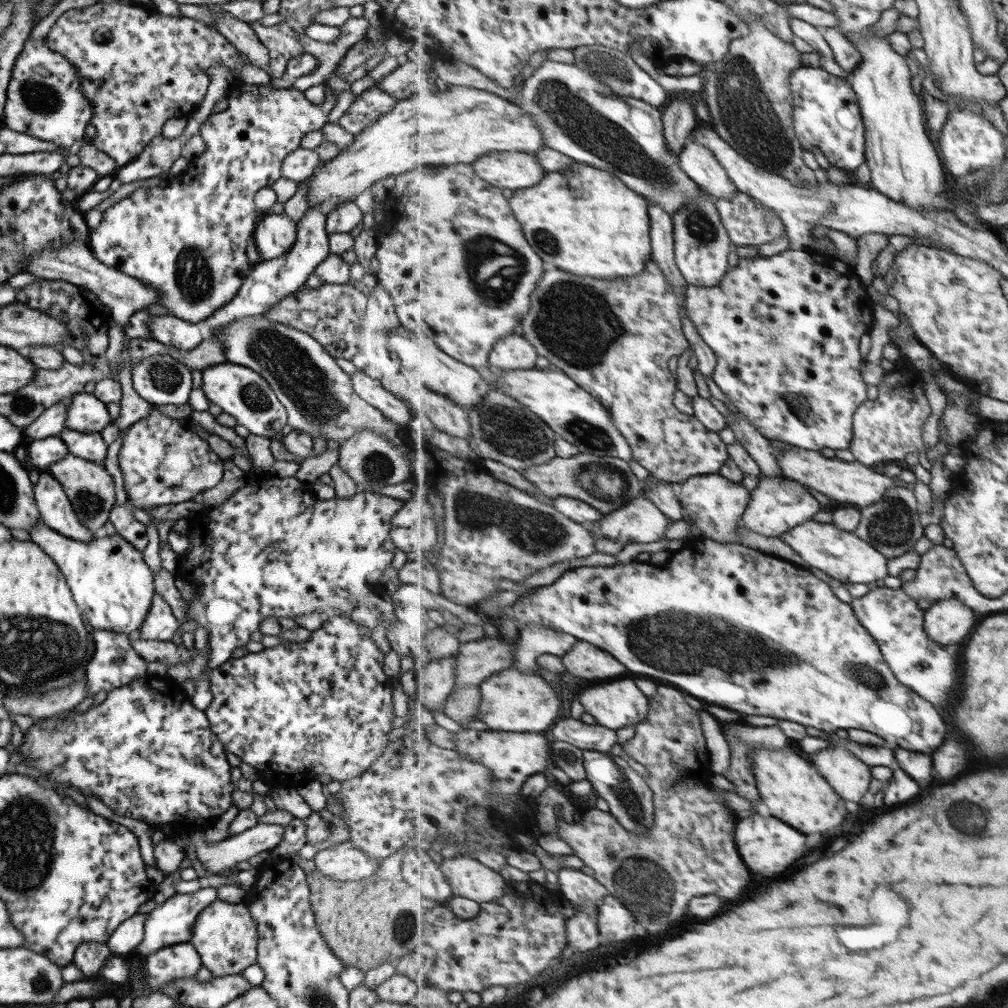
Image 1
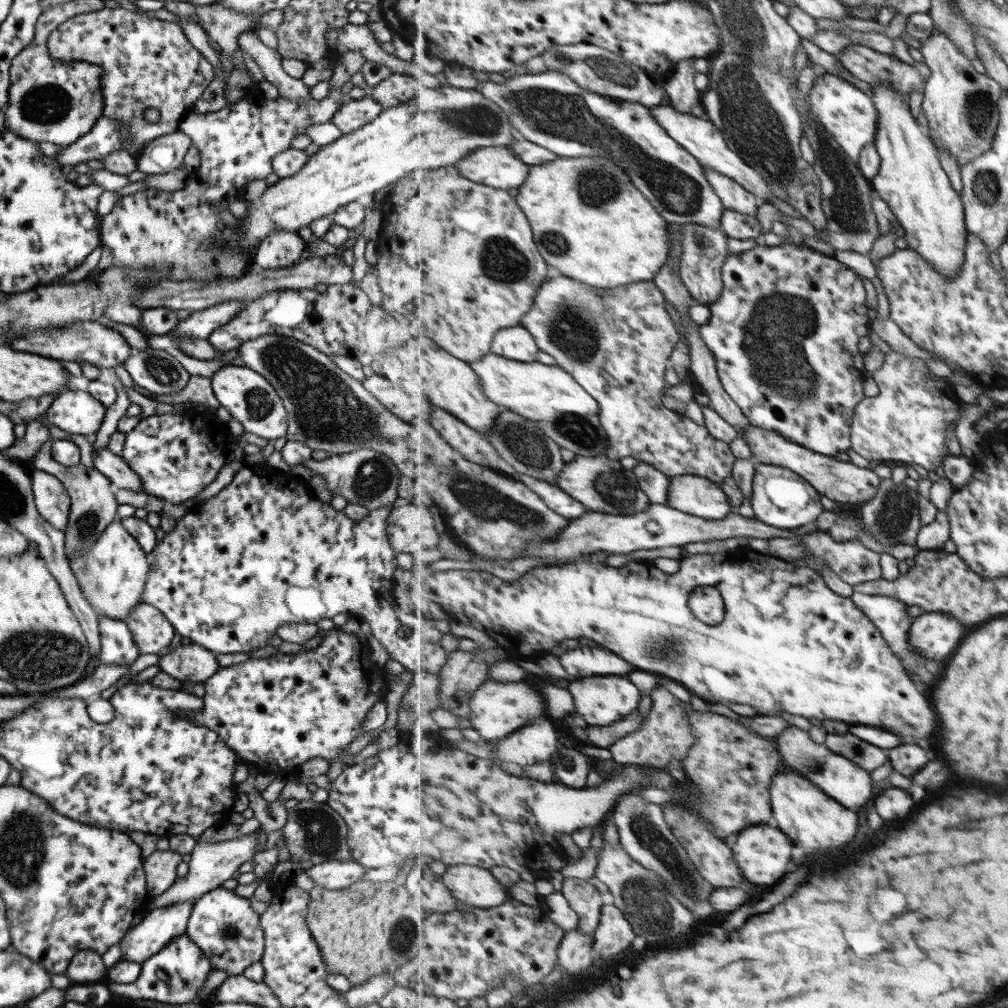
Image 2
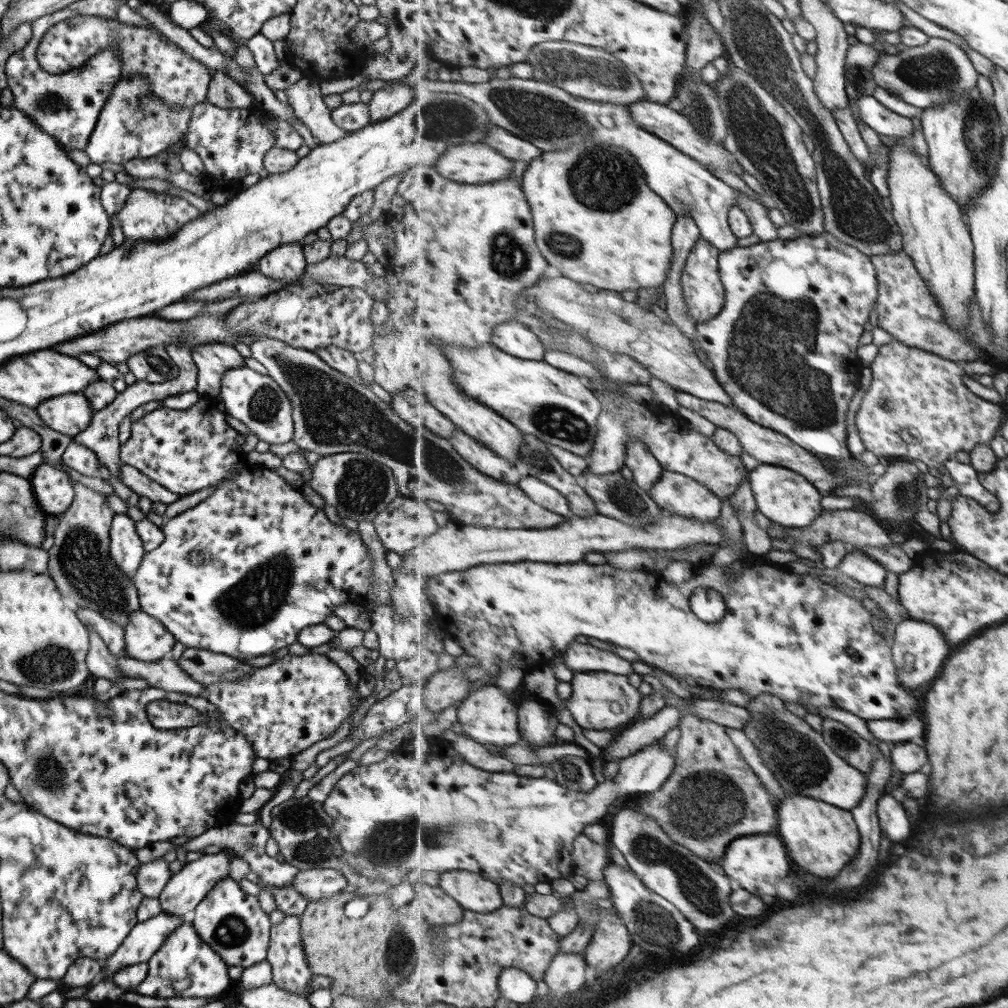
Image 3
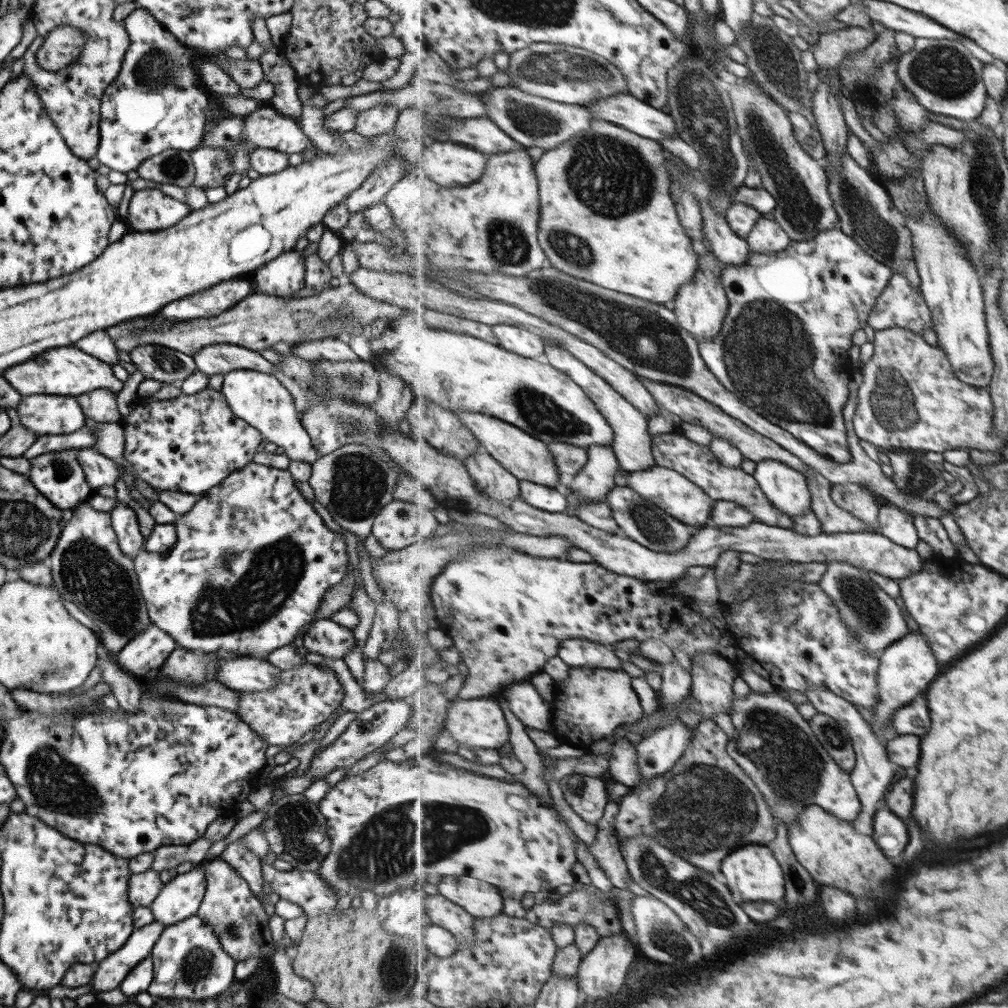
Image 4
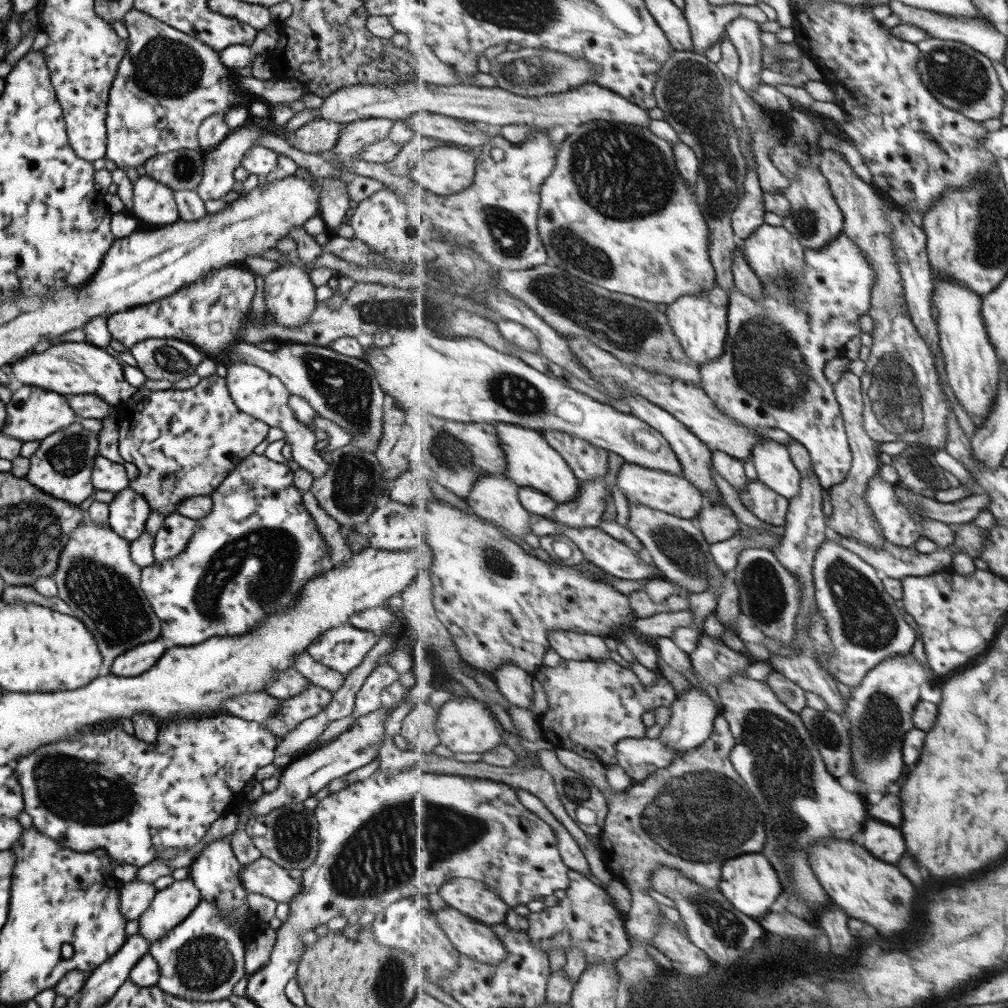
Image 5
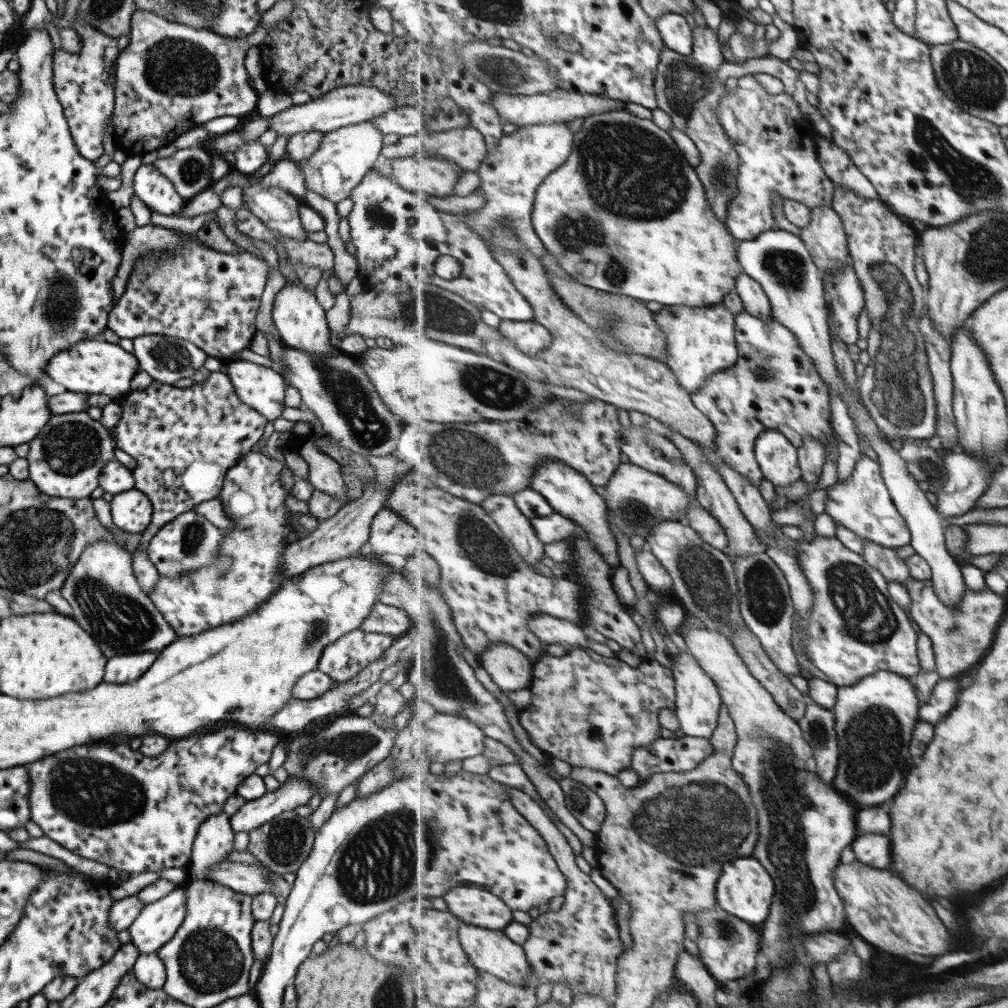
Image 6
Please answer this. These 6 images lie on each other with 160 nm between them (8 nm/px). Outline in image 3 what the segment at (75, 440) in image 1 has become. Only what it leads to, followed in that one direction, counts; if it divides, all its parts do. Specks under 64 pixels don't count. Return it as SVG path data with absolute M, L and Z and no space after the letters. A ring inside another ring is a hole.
M120 462L120 476L118 478L133 493L139 497L147 498L151 503L168 505L180 498L179 494L171 494L170 490L149 480L141 472L122 462Z

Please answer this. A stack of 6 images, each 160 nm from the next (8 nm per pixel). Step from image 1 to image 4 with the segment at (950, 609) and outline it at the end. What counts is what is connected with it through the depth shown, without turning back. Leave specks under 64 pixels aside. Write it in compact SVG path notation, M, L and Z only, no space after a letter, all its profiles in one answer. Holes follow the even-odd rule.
M910 629L910 633L894 645L889 645L880 658L882 664L881 669L878 670L878 690L882 692L883 702L875 708L875 720L871 725L879 742L887 744L897 736L891 726L895 711L910 705L916 696L923 696L927 692L930 684L939 676L939 661L934 655L933 647L926 641L926 635L915 629Z

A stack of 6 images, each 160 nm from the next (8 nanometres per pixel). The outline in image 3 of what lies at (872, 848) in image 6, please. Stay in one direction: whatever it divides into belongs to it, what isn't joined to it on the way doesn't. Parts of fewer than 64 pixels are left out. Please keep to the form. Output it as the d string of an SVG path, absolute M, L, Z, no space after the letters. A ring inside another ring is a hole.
M883 796L879 802L879 818L881 828L887 838L893 842L901 842L911 836L911 818L901 802L897 802L893 796Z

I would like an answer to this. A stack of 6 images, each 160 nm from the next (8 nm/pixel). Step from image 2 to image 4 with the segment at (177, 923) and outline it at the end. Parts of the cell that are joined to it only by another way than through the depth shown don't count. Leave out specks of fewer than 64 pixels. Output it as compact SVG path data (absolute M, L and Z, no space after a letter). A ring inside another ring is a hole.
M151 921L143 927L133 929L123 946L95 964L97 970L91 978L91 990L107 992L117 988L140 960L150 956L152 946L164 928L162 924Z

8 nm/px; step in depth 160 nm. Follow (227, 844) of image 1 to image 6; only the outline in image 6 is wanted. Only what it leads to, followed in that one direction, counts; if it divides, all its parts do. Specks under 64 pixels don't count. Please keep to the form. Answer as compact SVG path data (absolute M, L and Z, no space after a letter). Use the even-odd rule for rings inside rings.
M184 885L177 886L163 898L141 907L135 920L126 928L130 936L129 942L136 946L140 954L155 953L175 934L185 914L184 896Z

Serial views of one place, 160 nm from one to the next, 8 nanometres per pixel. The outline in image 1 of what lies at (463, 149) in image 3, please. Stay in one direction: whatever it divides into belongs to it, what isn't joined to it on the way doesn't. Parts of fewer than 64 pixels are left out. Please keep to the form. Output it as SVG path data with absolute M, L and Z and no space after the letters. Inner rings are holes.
M495 151L472 163L475 172L493 186L513 191L538 185L546 169L534 154Z

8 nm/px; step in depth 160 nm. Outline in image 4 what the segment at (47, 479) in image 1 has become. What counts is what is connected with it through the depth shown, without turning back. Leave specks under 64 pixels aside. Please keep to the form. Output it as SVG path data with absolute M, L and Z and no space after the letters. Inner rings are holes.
M71 447L70 449L46 452L29 459L30 469L26 477L43 498L61 510L75 508L82 501L88 500L94 493L94 490L87 484L83 469L76 457L78 451Z

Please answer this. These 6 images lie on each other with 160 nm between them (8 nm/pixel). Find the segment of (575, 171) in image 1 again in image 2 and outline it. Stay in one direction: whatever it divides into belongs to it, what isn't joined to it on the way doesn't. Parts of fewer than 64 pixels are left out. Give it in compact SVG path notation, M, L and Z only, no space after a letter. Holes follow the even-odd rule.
M557 157L557 160L542 165L530 165L530 176L518 190L516 198L523 214L531 218L531 226L535 226L535 242L539 242L543 258L565 276L601 290L617 289L632 283L653 282L662 266L667 264L668 220L633 184L621 164L607 157Z

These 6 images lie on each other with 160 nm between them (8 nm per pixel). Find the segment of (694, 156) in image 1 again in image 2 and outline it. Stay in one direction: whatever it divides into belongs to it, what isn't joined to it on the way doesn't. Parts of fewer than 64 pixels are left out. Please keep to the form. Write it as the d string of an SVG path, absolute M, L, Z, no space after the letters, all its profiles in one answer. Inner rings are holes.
M705 169L709 182L714 186L715 192L722 198L727 209L736 210L739 213L755 218L759 204L757 197L741 186L736 180L727 177L716 170Z

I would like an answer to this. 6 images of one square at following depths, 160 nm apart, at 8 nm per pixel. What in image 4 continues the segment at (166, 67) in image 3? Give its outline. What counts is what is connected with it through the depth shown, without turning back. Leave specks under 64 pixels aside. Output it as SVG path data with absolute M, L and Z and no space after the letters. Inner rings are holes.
M58 26L47 33L35 53L43 70L55 72L77 60L84 43L83 35L74 26Z

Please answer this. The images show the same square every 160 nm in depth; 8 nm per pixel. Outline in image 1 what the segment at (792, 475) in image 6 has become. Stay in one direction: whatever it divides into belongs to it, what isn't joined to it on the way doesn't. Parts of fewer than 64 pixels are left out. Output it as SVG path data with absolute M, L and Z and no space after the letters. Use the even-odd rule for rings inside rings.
M761 475L752 495L750 506L742 518L743 526L768 537L781 538L787 531L813 520L813 516L819 510L823 510L821 504L815 500L815 496L805 488L804 484L788 479L786 476Z

